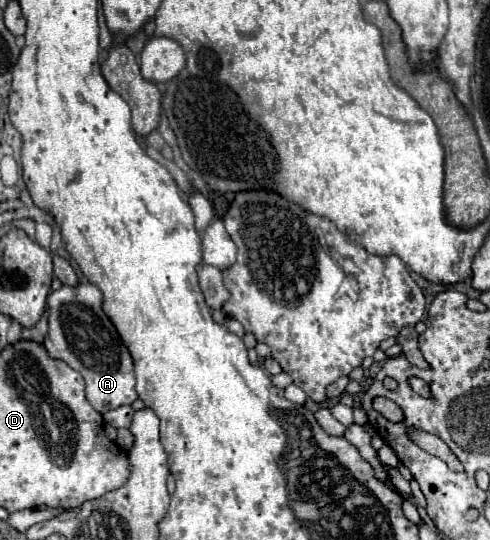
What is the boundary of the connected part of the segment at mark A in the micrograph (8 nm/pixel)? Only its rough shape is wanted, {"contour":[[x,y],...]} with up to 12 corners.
{"contour":[[102,292],[48,296],[44,346],[82,374],[100,414],[138,396]]}

